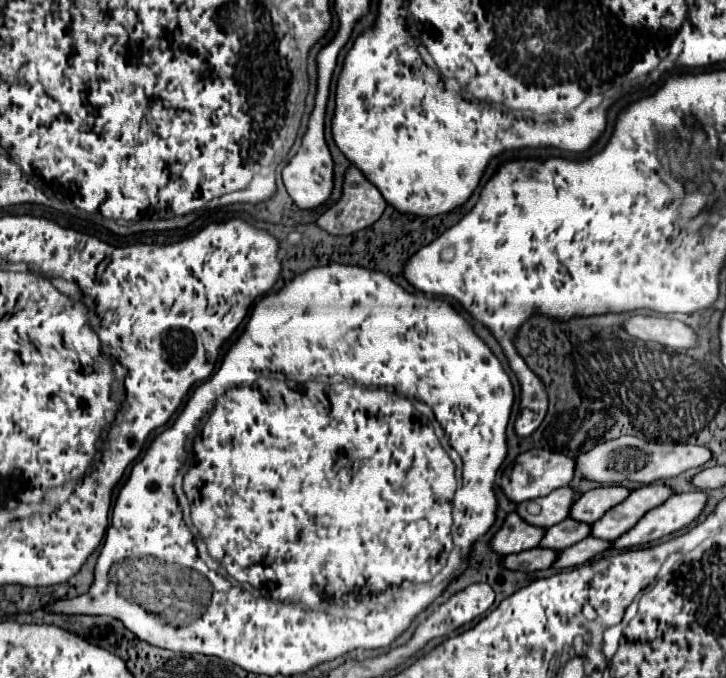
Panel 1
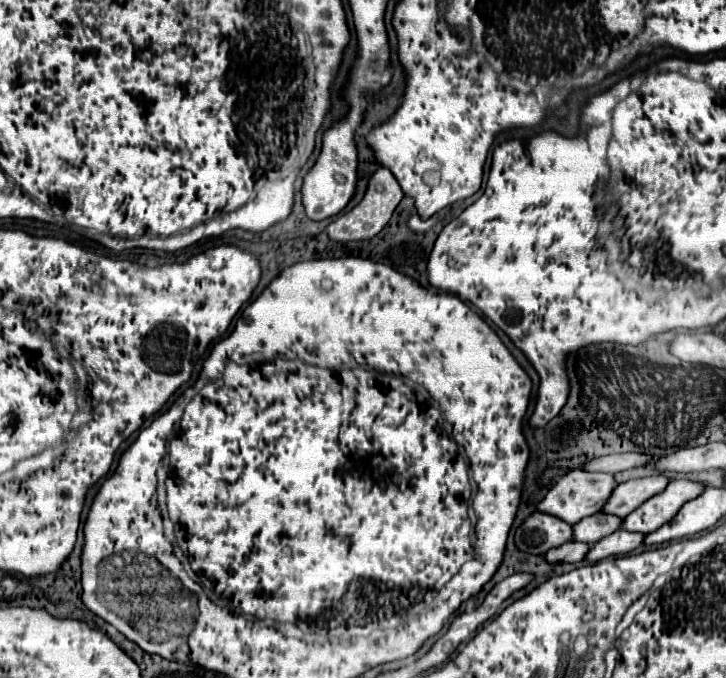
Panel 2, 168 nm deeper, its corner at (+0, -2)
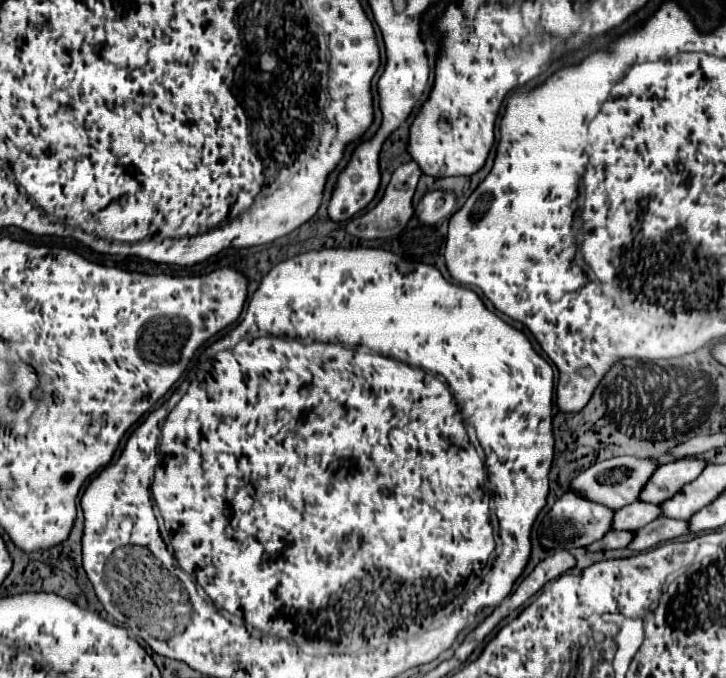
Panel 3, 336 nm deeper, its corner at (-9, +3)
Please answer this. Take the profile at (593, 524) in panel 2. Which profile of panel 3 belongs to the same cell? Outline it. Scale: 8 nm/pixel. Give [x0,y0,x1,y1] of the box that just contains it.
[611,501,661,531]

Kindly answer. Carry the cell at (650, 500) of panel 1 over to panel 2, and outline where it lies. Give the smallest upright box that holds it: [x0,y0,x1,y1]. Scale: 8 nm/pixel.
[624,480,706,534]

